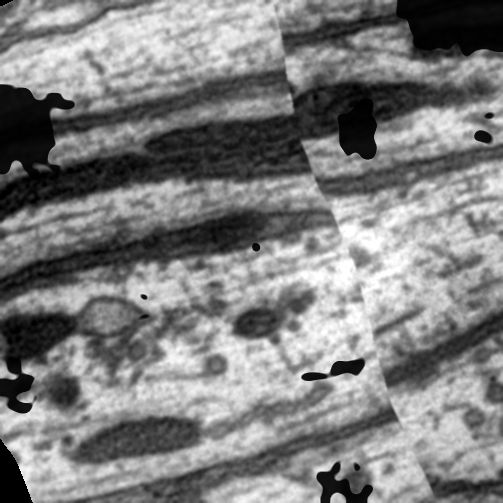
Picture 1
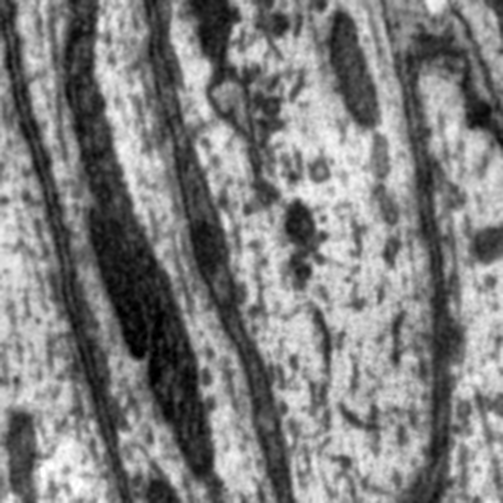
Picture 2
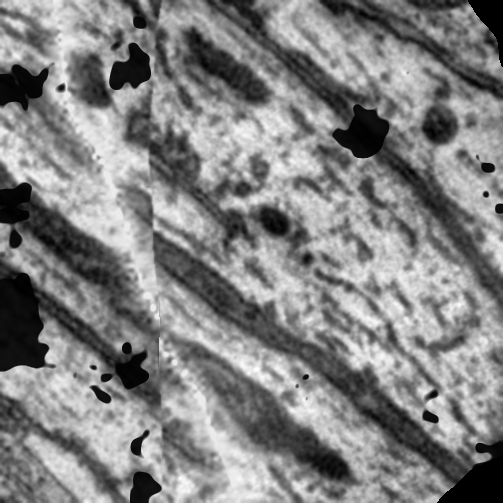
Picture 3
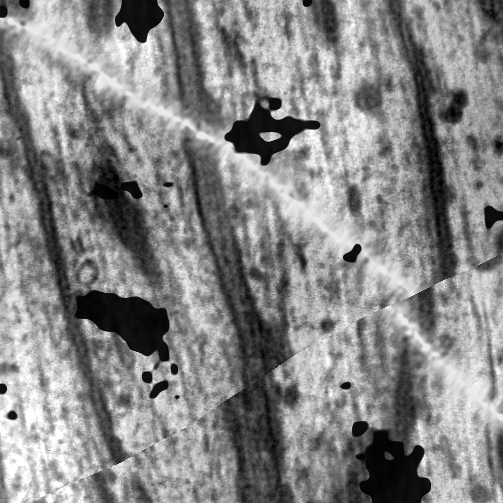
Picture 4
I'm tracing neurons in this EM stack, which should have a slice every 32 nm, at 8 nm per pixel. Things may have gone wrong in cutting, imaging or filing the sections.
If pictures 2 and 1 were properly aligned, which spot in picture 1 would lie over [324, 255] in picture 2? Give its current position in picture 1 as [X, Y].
[293, 332]

